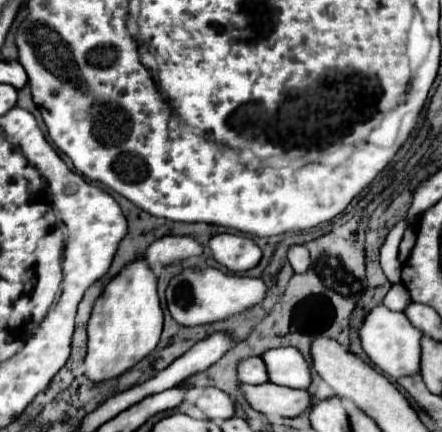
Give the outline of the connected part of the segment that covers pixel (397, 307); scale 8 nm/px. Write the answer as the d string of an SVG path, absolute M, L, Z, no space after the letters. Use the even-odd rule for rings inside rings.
M392 285L392 289L384 297L384 305L392 311L404 311L410 303L412 303L412 299L410 299L404 285Z

